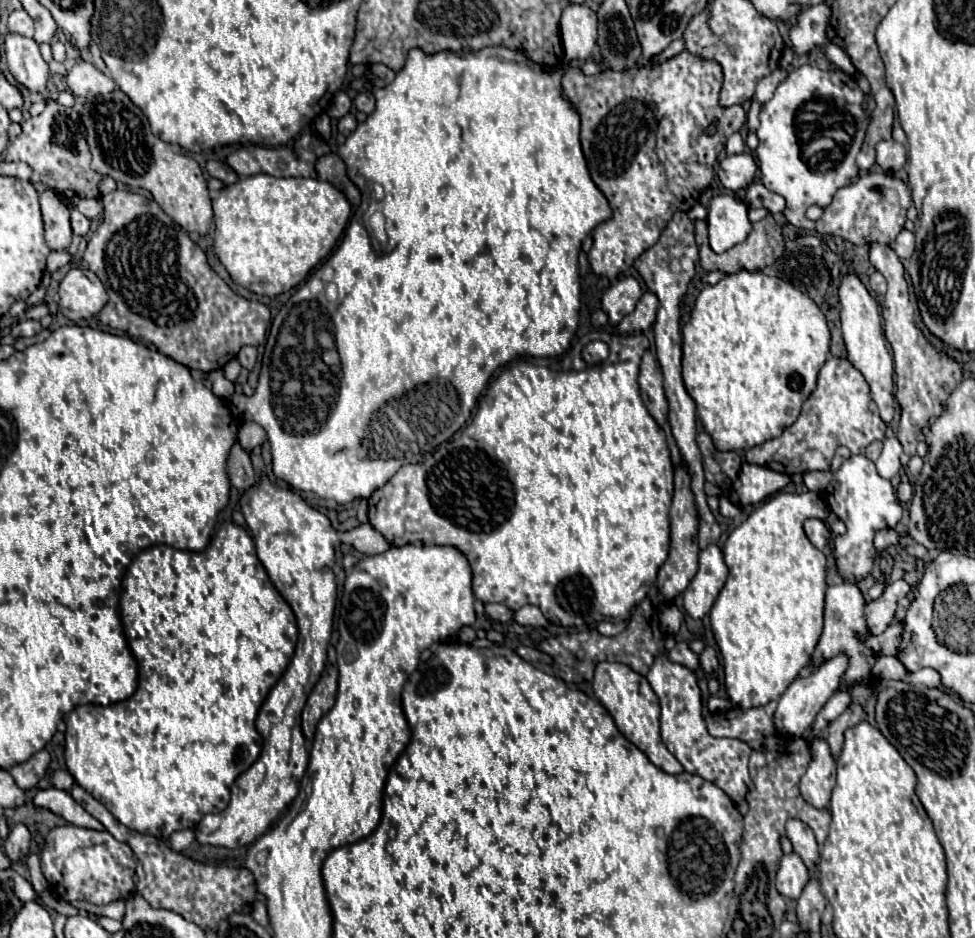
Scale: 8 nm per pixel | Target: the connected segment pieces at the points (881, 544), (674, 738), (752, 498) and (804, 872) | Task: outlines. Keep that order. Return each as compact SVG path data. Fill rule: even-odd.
M886 529L886 531L880 531L880 533L874 537L874 545L876 545L878 551L884 551L886 547L896 545L898 539L900 539L898 531L894 531L894 529Z
M664 649L656 655L646 677L650 687L660 699L660 707L662 707L660 729L662 729L662 741L668 747L668 751L684 765L688 773L700 775L706 781L718 785L734 803L746 799L752 787L752 779L748 771L748 759L752 749L740 739L716 739L706 731L702 719L702 697L696 675L684 665L672 663Z
M744 463L738 475L736 489L732 491L732 501L738 505L756 505L770 495L782 491L790 483L788 475L780 475L768 467Z
M796 853L784 855L780 859L780 869L778 869L778 877L776 877L776 889L780 891L780 895L784 895L788 899L798 899L804 885L808 883L808 879L810 879L808 869Z

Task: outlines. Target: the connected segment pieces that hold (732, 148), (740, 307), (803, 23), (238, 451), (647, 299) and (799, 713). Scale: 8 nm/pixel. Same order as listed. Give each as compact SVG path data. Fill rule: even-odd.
M734 133L734 135L728 137L728 141L726 141L726 153L728 155L740 155L740 153L744 153L744 139L742 139L740 133Z
M738 271L716 285L706 285L698 295L690 321L682 327L682 377L688 395L696 403L706 433L718 451L752 449L790 427L802 403L816 389L816 377L830 351L830 331L818 305L794 285L764 273Z
M826 3L808 7L804 13L798 15L796 25L790 29L792 49L784 49L780 67L786 69L790 65L794 53L802 55L802 53L808 53L808 51L828 43L828 37L826 37L828 17L830 17L830 7Z
M236 443L232 447L230 459L228 459L228 475L230 475L232 485L238 491L248 491L248 489L252 489L258 483L258 477L256 477L254 469L252 469L250 455L242 451L240 443Z
M646 291L642 295L642 299L638 301L634 313L628 315L628 321L632 327L636 327L640 331L648 331L656 319L656 311L658 311L658 299L654 293Z
M838 653L832 659L824 661L816 673L808 675L808 677L800 677L794 679L790 683L790 687L786 689L786 693L780 697L776 713L774 713L774 725L778 731L794 735L794 737L802 737L804 731L810 729L810 725L814 723L818 711L826 705L826 701L836 693L836 689L840 687L840 679L844 675L844 671L848 669L848 655L846 653Z

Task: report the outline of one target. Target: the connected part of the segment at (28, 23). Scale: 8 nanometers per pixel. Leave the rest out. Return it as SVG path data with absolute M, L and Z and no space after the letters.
M24 9L12 11L10 17L8 17L8 31L20 33L24 37L32 37L34 35L34 21Z

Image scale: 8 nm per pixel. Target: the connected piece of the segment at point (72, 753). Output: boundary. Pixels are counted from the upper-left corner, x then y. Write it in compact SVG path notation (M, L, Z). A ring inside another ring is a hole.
M222 525L216 535L212 537L212 545L200 553L192 551L178 551L168 545L152 545L144 549L132 565L126 569L126 575L122 579L122 595L120 595L120 615L124 617L124 633L126 641L130 645L130 651L138 663L140 671L140 683L132 697L126 701L120 701L102 707L102 705L87 704L78 705L68 717L66 717L66 749L64 759L70 775L74 781L86 789L96 801L104 803L108 811L128 829L140 831L144 835L154 835L160 839L168 839L174 831L180 829L192 829L198 825L198 821L208 813L220 813L228 805L230 799L230 785L234 779L244 773L260 755L262 749L262 737L254 727L258 709L262 701L266 699L268 691L276 685L280 675L284 673L284 667L288 667L296 639L298 639L298 627L296 617L288 603L280 597L276 587L270 583L262 563L256 557L256 547L250 537L250 533L238 525Z

